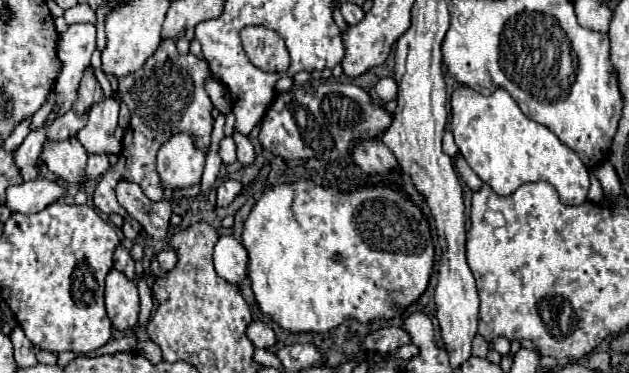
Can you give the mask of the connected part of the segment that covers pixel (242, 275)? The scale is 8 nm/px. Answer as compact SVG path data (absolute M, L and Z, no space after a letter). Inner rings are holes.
M220 237L214 247L214 265L216 273L228 283L240 287L246 279L248 253L240 241L234 237Z

